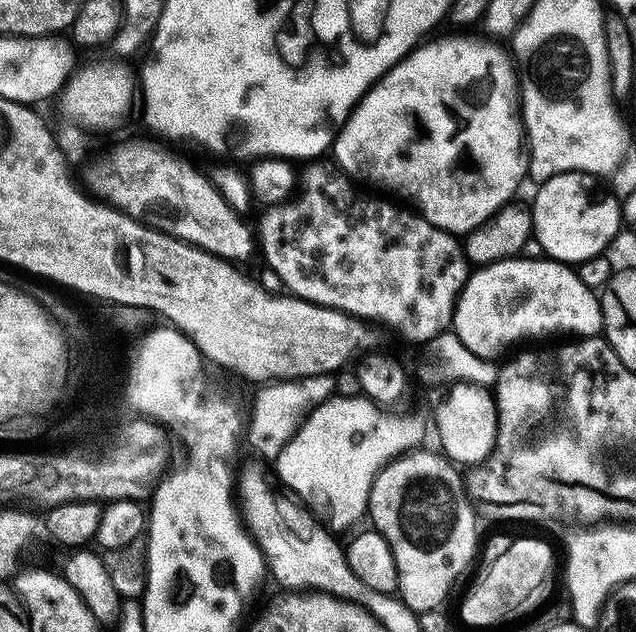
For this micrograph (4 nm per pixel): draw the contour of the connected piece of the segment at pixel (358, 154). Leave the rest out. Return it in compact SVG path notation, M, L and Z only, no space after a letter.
M439 37L436 41L428 40L412 49L359 100L355 110L349 115L349 119L337 130L333 142L333 154L335 153L336 161L334 164L348 177L364 186L376 185L377 188L384 189L384 191L379 190L384 194L396 193L397 196L412 201L407 203L414 206L420 217L433 223L433 227L456 235L472 233L477 226L489 220L498 209L503 208L514 198L511 196L518 191L523 177L525 181L528 176L529 150L525 144L525 126L521 120L521 109L517 104L517 69L508 50L506 53L499 46L502 44L491 39L486 40L474 41L471 37Z

